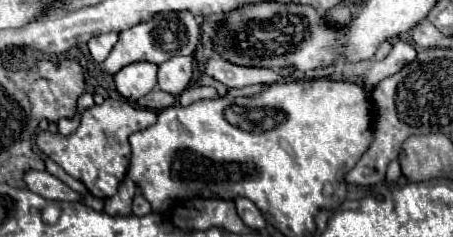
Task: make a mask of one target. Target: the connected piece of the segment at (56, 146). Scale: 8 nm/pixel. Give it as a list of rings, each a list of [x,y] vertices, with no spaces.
[[[108,98],[104,100],[104,104],[84,112],[82,122],[74,134],[60,136],[58,132],[52,134],[50,130],[42,130],[36,138],[36,144],[46,156],[50,156],[58,166],[62,166],[66,174],[84,182],[84,186],[92,196],[106,200],[112,194],[116,194],[120,182],[126,176],[128,160],[130,160],[128,136],[152,126],[154,122],[156,122],[156,112],[134,108],[122,98],[116,100]]]

